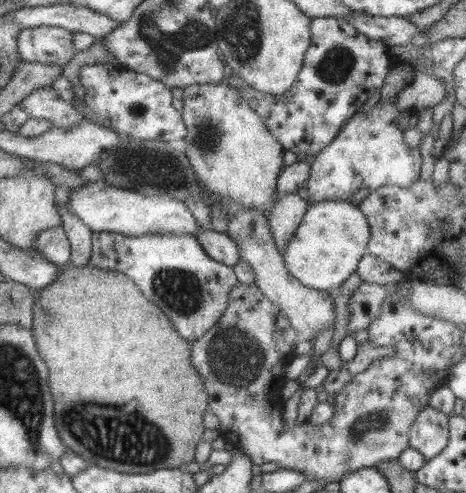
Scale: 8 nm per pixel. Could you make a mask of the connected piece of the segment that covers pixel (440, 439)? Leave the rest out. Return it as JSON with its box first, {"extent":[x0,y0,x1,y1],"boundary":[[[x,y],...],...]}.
{"extent":[407,406,448,460],"boundary":[[[426,406],[408,427],[407,446],[416,449],[426,460],[438,455],[446,445],[448,418],[439,410]]]}

